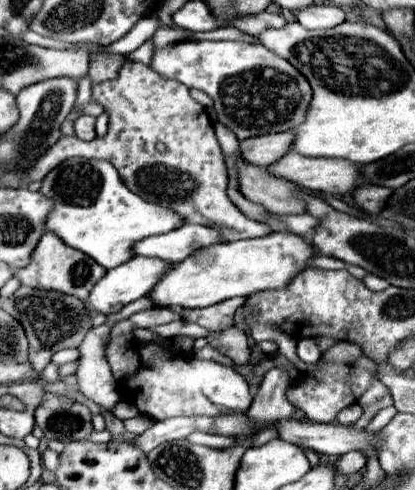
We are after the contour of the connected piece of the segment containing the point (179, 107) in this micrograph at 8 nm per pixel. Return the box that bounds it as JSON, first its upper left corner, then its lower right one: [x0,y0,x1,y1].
[24,63,274,241]

